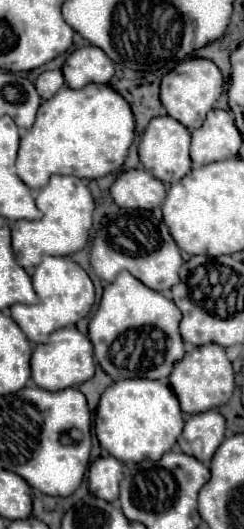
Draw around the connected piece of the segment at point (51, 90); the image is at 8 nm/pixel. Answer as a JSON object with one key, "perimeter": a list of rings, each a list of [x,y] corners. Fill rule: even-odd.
{"perimeter":[[[45,71],[35,81],[35,87],[37,87],[39,97],[43,101],[49,99],[49,97],[53,97],[63,85],[65,85],[65,79],[63,79],[63,73],[61,71]]]}

